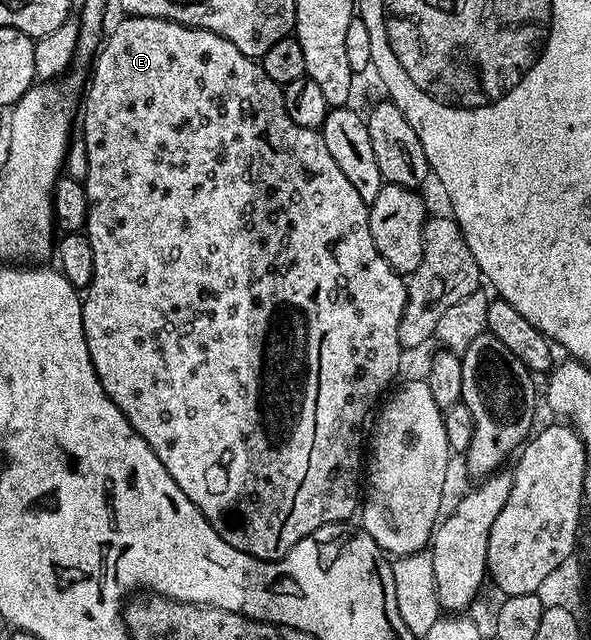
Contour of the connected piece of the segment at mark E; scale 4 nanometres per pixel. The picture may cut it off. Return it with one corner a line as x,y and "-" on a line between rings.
122,16
122,21
108,30
103,44
97,50
96,58
91,66
91,76
84,90
85,97
85,165
89,170
83,176
85,194
89,200
87,211
87,223
84,232
87,234
94,255
93,279
84,290
81,302
81,314
83,315
83,331
87,351
91,355
91,363
97,372
99,383
103,383
103,391
113,400
115,407
123,411
127,423
138,433
155,451
159,463
167,467
167,475
179,483
179,491
195,503
197,510
211,523
220,537
231,547
243,551
247,555
257,557
261,561
278,561
285,557
299,539
319,531
324,525
339,525
350,520
349,517
358,512
359,502
363,497
363,462
367,457
367,422
374,412
375,406
382,400
381,392
392,383
401,369
401,356
403,350
399,343
399,319
403,315
405,306
406,278
397,273
375,251
375,239
371,239
371,227
369,226
369,205
363,199
359,199
355,187
343,176
343,171
331,159
331,151
327,151
327,143
323,143
320,132
307,127
299,127
299,123
291,123
291,115
287,115
287,107
283,107
282,86
267,79
267,71
254,58
243,55
235,43
227,43
223,35
215,35
206,29
187,27
183,23
175,23
158,17
131,17

